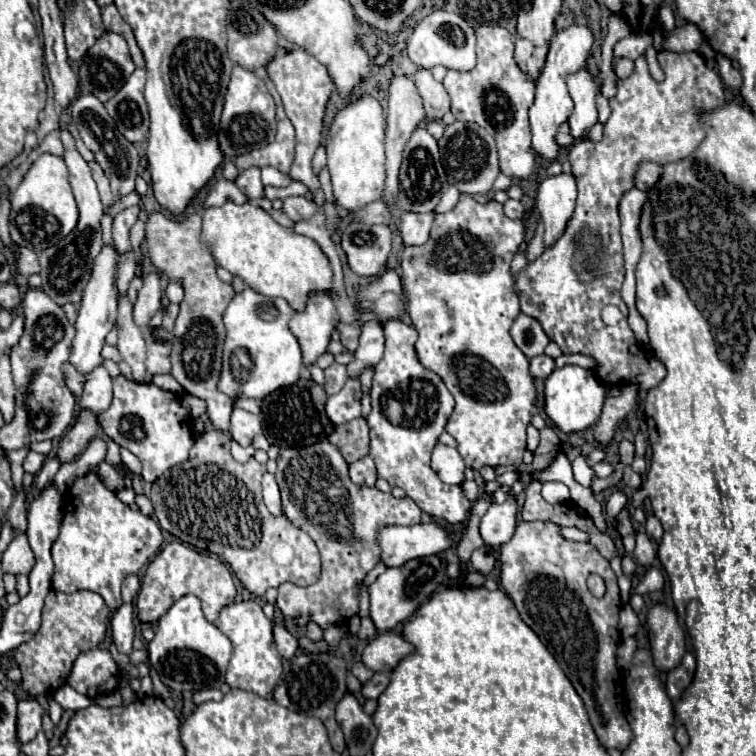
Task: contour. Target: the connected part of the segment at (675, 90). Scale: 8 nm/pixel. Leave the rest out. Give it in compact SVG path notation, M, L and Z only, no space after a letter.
M662 50L658 52L658 64L666 74L662 82L650 76L646 56L640 56L634 74L626 80L618 80L618 94L610 100L612 114L604 124L602 140L574 142L568 160L578 182L576 210L564 234L514 276L522 312L536 318L548 338L554 340L564 354L590 354L600 364L596 376L602 384L638 384L642 386L640 390L650 390L662 382L666 376L662 360L638 344L626 318L616 326L606 326L600 316L608 304L618 306L626 316L626 304L620 296L624 260L618 204L622 196L634 188L638 164L678 162L696 152L706 136L700 114L708 114L726 104L724 84L718 72L706 68L698 52Z

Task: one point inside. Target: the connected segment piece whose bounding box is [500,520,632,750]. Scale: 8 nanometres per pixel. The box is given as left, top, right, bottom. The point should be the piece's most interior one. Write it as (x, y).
(581, 631)

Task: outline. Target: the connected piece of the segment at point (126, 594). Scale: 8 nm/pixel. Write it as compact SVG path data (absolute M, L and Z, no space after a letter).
M136 574L126 576L126 580L122 584L122 600L124 602L132 602L136 598L138 590L140 590L140 578Z

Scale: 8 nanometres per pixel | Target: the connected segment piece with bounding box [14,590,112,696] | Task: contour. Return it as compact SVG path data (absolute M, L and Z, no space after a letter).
M50 590L42 610L40 630L28 642L20 644L14 652L14 660L22 670L20 686L32 696L48 694L64 686L78 654L102 646L110 626L110 618L112 610L106 608L106 602L94 592L82 590L74 594L62 594Z

